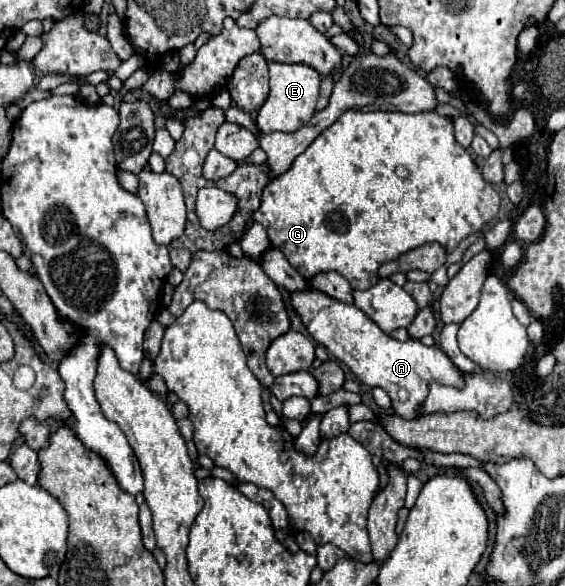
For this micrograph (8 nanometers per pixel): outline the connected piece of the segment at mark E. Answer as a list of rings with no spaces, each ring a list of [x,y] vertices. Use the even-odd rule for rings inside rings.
[[[269,64],[269,82],[271,92],[257,114],[257,128],[261,132],[295,132],[299,126],[309,122],[315,112],[315,102],[319,94],[321,74],[307,64]]]

